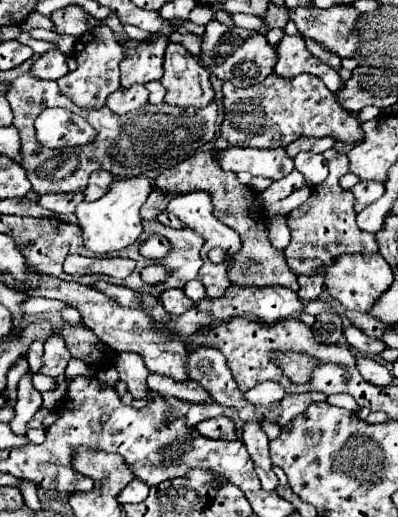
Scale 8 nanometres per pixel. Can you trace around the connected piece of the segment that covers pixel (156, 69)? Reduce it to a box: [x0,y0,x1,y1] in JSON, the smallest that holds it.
[114,33,168,87]

